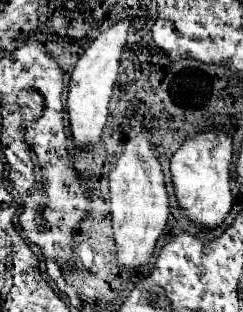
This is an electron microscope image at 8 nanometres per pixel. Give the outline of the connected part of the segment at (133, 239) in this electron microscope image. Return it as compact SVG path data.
M144 126L136 138L128 140L124 152L118 158L118 164L110 170L110 204L112 204L112 232L116 240L116 254L118 262L128 270L138 270L144 266L154 246L166 228L170 216L170 196L166 192L164 170L160 160L152 150L152 130Z

